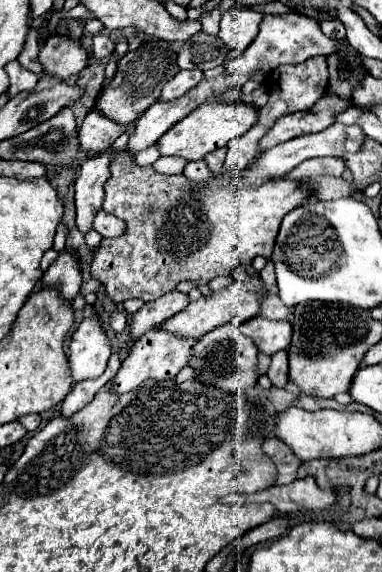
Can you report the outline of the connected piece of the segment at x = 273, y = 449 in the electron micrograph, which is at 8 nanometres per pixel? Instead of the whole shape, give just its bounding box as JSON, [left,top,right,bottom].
[262,439,300,485]

